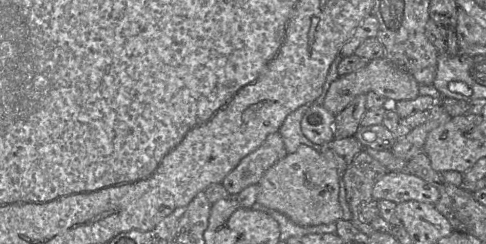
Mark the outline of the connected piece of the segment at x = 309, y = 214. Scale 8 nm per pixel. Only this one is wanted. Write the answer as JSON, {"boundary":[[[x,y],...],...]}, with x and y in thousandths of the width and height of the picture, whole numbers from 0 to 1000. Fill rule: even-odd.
{"boundary":[[[617,594],[609,623],[593,627],[543,709],[531,750],[529,836],[578,869],[615,926],[691,914],[706,889],[698,828],[700,721],[702,709],[658,623],[632,594]]]}

